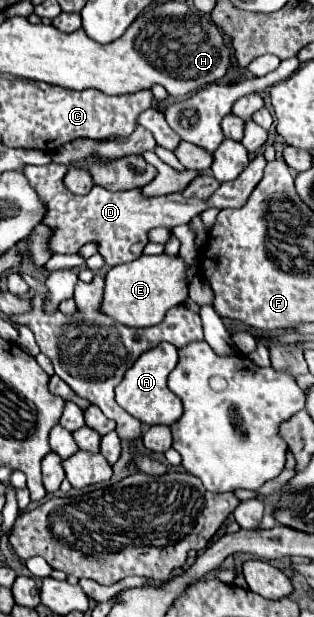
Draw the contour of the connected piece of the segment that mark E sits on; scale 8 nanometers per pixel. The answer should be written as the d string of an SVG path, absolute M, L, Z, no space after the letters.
M141 256L133 262L113 266L105 276L105 292L101 300L101 314L121 322L129 328L149 328L163 320L165 312L187 300L187 282L185 282L187 264L181 258L159 256Z

